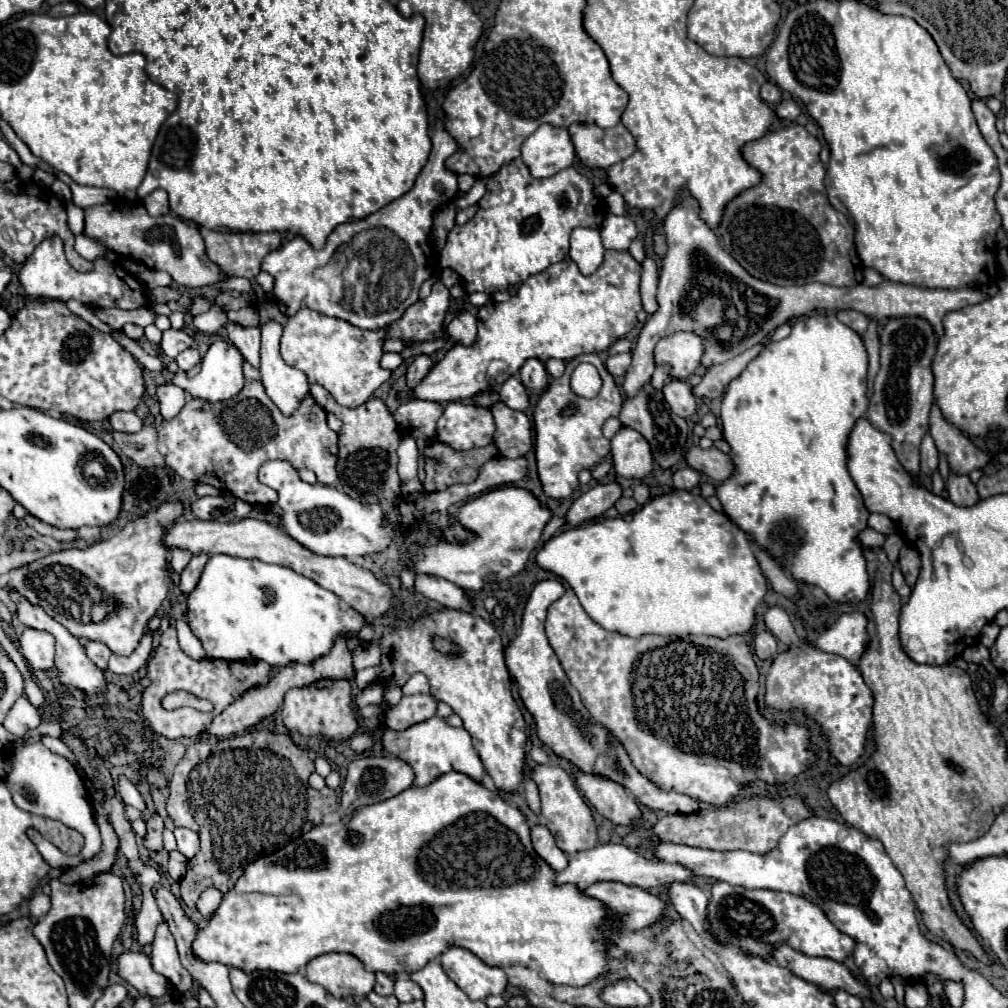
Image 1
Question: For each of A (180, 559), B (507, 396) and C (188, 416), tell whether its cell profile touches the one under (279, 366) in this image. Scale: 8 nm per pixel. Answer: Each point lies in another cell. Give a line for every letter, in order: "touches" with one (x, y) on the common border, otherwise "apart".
A: apart
B: apart
C: touches (273, 401)

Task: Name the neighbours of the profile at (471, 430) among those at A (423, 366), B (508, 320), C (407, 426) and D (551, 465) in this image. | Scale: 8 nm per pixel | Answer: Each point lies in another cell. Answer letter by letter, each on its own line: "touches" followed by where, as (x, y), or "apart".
A: apart
B: touches (457, 400)
C: touches (437, 421)
D: apart

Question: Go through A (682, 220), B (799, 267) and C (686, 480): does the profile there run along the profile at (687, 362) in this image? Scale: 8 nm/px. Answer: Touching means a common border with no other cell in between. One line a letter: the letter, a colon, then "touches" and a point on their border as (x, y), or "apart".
A: touches (680, 331)
B: apart
C: apart

